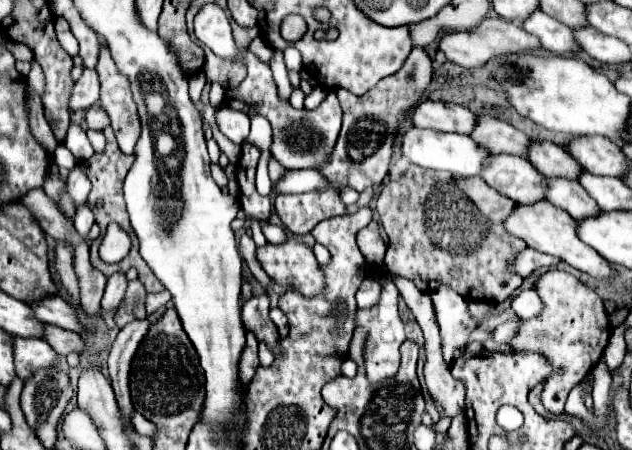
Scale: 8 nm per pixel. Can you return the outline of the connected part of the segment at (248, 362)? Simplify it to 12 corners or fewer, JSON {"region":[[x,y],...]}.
{"region":[[247,332],[247,346],[239,362],[243,386],[259,368],[257,338]]}

